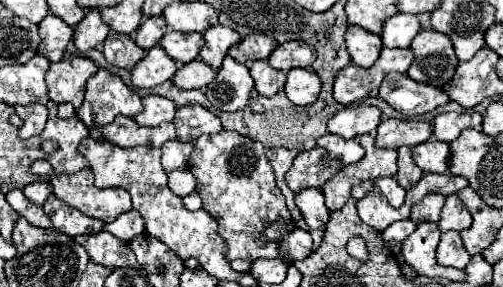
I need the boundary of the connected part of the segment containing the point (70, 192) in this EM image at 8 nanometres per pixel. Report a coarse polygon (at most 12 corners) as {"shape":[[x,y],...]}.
{"shape":[[92,170],[52,174],[58,200],[102,222],[132,210],[124,188],[96,190]]}

